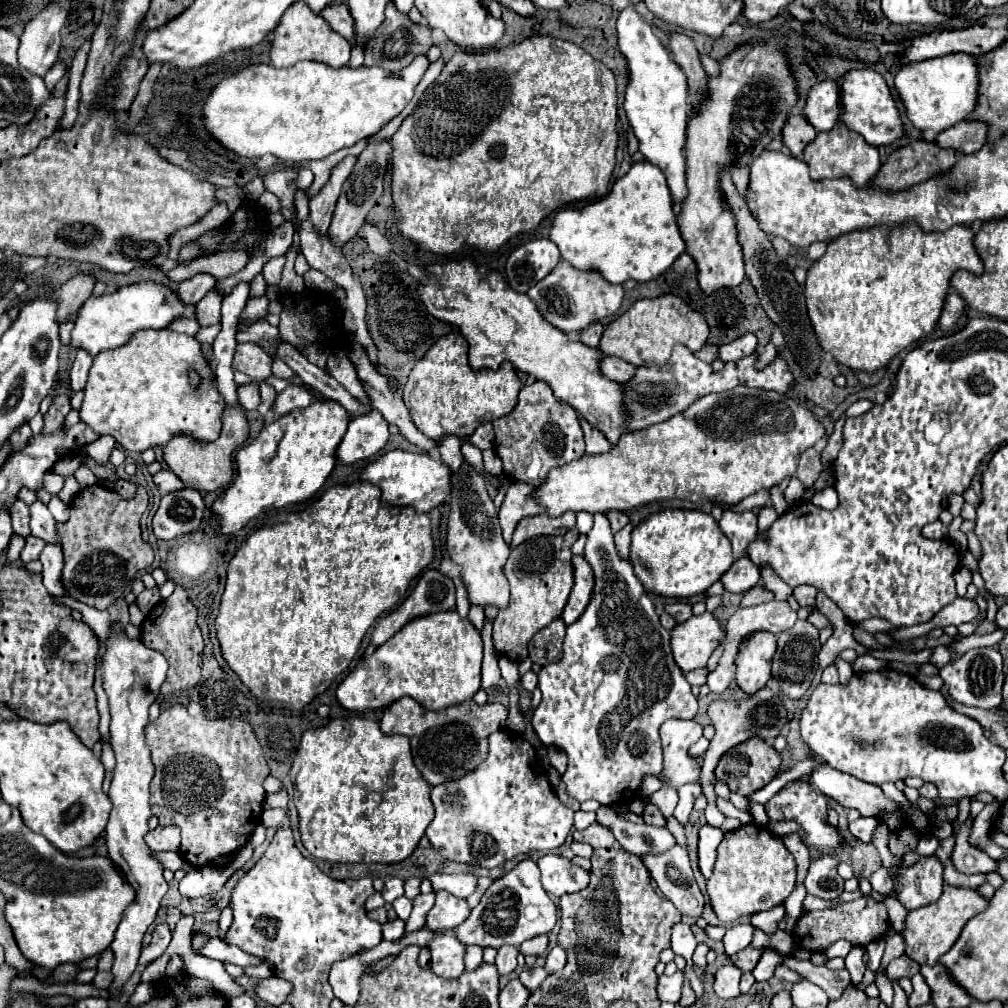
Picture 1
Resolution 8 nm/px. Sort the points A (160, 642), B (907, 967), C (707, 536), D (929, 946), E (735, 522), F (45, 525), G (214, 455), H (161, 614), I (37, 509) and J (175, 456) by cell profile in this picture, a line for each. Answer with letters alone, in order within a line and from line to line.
A H
B
C
D
E
F I
G J

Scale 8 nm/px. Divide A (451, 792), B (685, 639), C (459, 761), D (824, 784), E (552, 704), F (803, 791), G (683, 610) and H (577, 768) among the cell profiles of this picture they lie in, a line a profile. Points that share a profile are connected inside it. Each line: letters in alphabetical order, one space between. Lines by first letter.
A
B
C
D
E H
F
G

